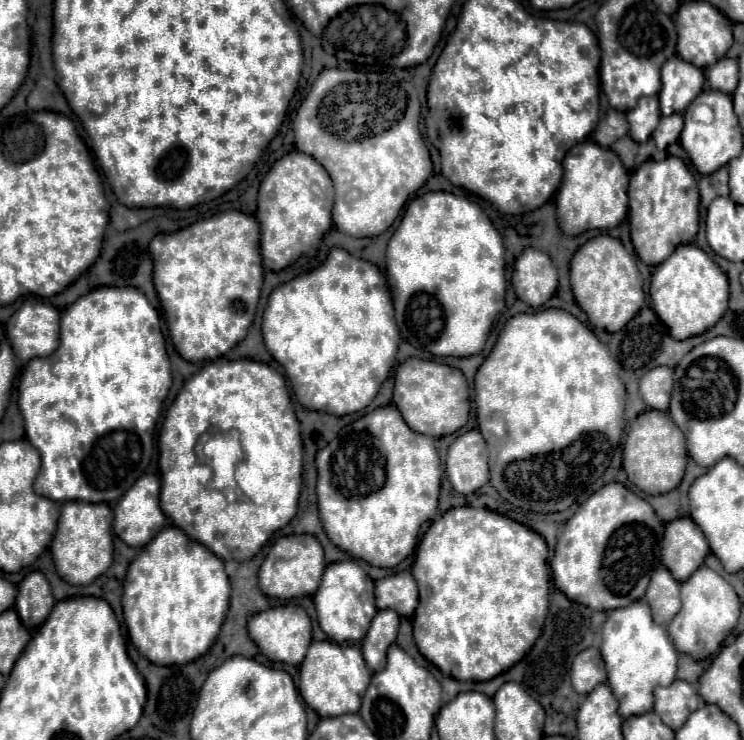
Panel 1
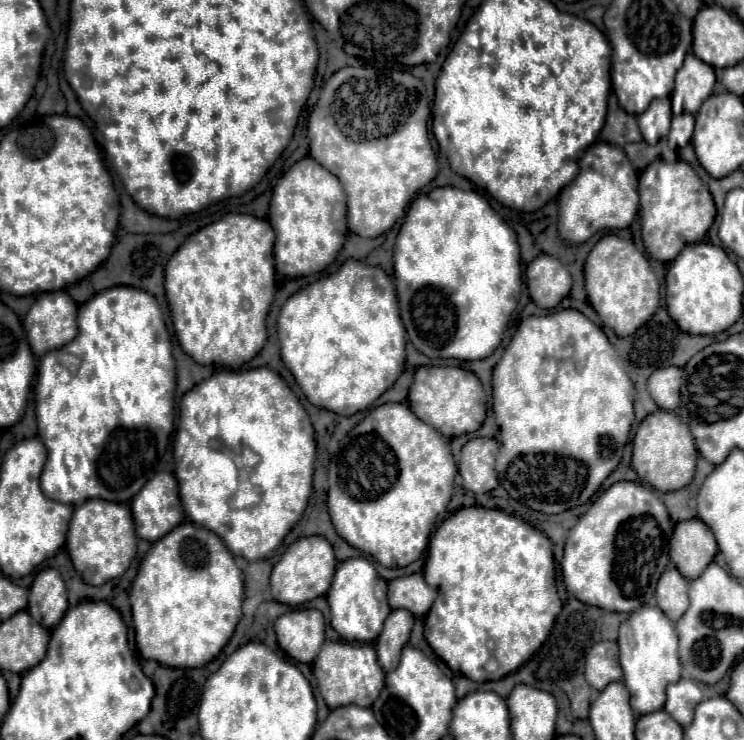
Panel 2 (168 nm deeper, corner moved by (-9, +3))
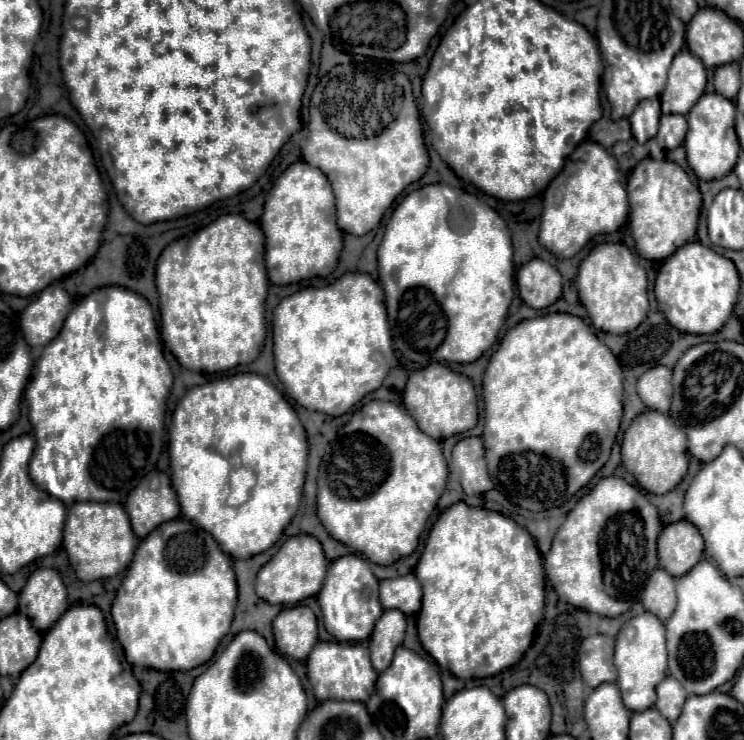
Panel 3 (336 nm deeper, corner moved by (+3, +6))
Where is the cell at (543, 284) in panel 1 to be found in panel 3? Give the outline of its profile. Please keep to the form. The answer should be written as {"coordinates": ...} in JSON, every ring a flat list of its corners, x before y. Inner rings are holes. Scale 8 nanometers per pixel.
{"coordinates":[[532,258,526,262,516,276,520,298,530,308,546,308,554,304,562,294,562,276,560,272,548,264,546,260]]}

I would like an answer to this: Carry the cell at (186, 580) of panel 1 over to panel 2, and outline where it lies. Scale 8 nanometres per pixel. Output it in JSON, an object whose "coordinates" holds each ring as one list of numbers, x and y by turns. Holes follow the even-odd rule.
{"coordinates":[[190,521,180,523,168,535,164,535,164,539,158,539,150,547,132,583,130,605,140,657,146,661,154,659,166,667,182,669,196,669,210,663,232,637,242,615,242,599,244,575,236,567,232,553,224,547,220,537]]}

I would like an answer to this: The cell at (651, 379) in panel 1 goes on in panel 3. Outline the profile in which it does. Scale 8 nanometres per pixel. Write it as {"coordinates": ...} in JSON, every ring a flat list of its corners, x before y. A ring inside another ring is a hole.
{"coordinates":[[654,366,638,378,640,400,658,412,670,410,672,398,672,370,666,366]]}

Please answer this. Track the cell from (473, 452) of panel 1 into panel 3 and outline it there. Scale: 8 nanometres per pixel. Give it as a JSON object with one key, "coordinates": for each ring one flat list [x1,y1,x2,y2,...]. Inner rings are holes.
{"coordinates":[[476,436,462,438,452,450,450,474,458,478,458,482,462,484,462,490,468,496,484,494,492,490,492,480,488,476,488,470,484,480,484,470,486,470,486,460,484,460,482,438,476,438]]}

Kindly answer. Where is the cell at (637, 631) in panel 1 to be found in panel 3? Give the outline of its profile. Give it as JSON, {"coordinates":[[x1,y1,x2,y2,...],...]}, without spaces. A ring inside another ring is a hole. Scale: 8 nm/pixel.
{"coordinates":[[642,612,630,618,616,636,616,670,618,688,628,710,648,710,656,702,656,684,668,676,668,652,666,652,666,628,650,612]]}

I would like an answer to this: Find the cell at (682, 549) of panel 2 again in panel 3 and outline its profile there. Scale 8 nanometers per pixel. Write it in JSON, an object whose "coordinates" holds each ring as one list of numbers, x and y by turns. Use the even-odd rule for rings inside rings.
{"coordinates":[[688,520,664,526,658,540,658,560,670,576,686,574,702,558,702,550,704,540]]}

